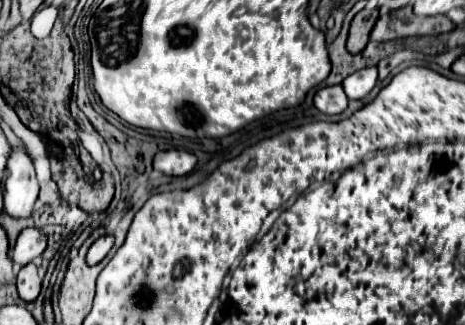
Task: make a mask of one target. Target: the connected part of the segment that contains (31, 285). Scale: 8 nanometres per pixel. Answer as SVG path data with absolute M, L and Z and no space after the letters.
M33 263L25 265L19 275L17 275L17 291L19 291L19 297L25 301L25 303L31 303L37 299L39 291L41 291L41 277L37 275L37 267Z

